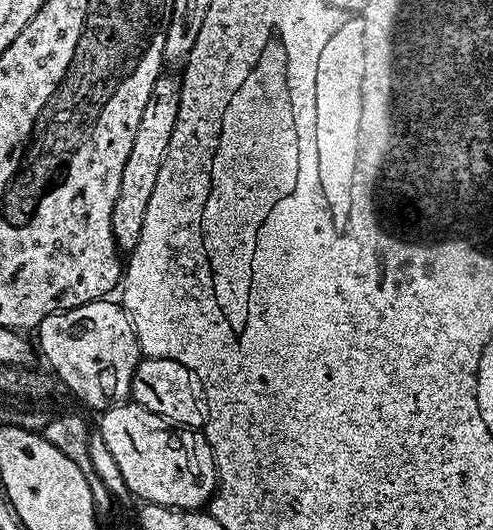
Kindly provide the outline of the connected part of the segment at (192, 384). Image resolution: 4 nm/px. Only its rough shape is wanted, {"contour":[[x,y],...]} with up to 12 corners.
{"contour":[[141,358],[130,399],[184,429],[208,422],[195,373]]}

